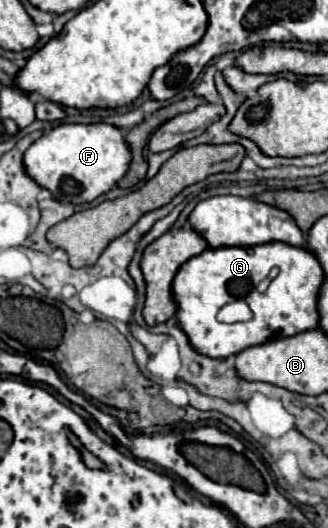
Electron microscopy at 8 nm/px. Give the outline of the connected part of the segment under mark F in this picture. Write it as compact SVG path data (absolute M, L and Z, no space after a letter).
M62 123L36 139L24 153L28 175L64 203L90 203L108 193L128 173L130 161L124 131L108 123Z

